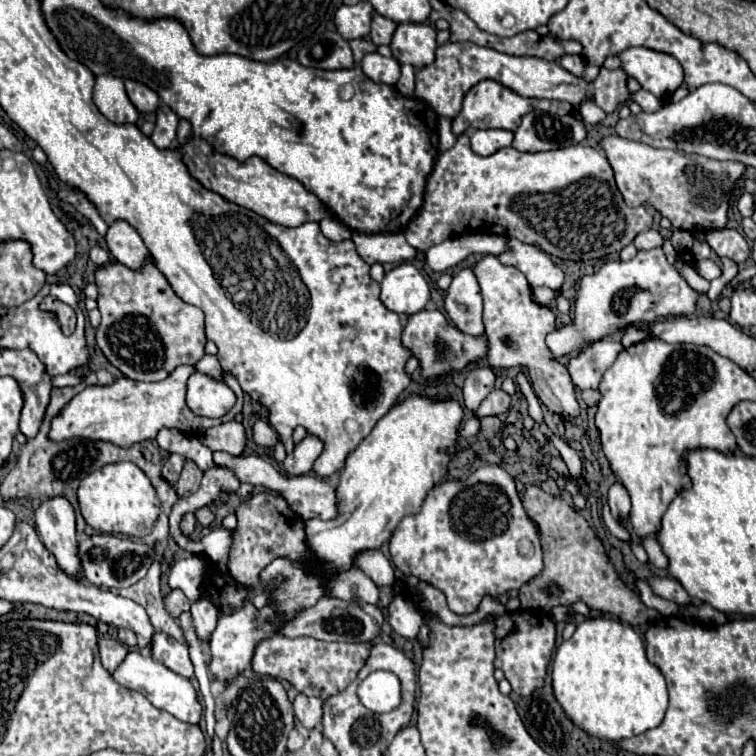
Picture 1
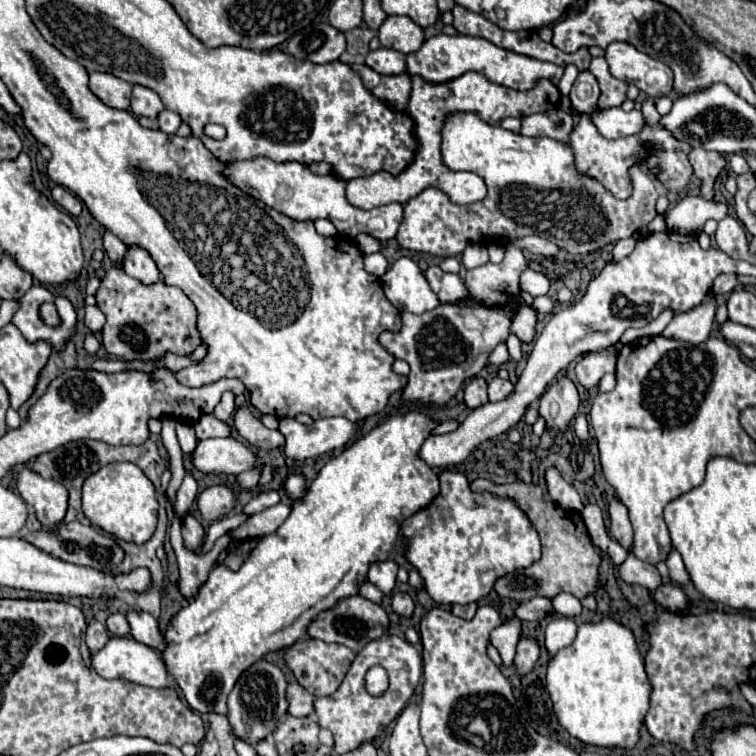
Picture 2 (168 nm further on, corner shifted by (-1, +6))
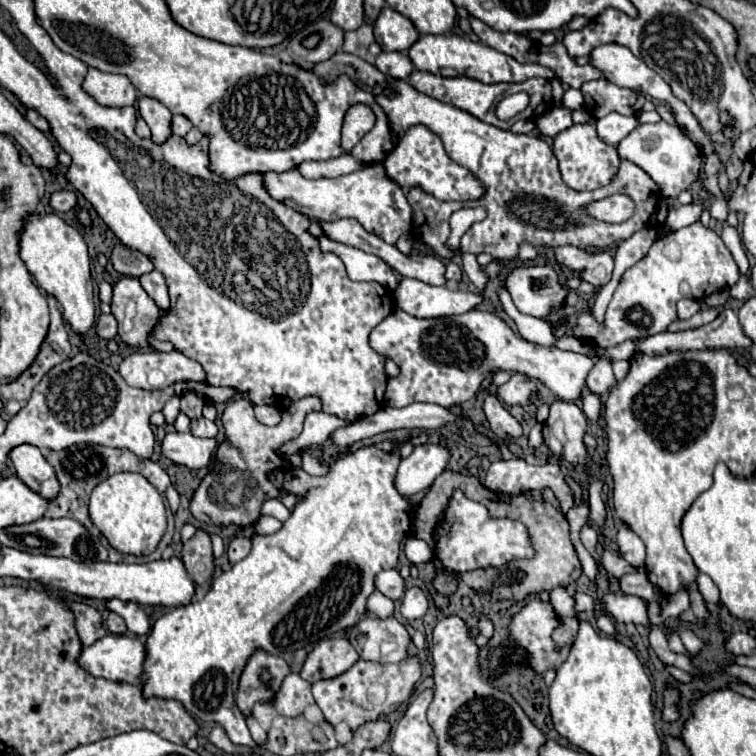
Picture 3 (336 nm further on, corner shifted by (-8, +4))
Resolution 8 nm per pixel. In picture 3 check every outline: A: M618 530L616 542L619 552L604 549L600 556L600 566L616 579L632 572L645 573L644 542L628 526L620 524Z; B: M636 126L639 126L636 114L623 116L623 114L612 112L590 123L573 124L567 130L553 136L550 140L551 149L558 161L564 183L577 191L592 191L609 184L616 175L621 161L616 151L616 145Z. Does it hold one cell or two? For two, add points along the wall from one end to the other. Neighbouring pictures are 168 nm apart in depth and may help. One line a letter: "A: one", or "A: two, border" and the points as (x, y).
A: two, border (617, 552), (633, 567), (644, 567)
B: two, border (594, 121), (596, 135), (602, 141), (615, 145)

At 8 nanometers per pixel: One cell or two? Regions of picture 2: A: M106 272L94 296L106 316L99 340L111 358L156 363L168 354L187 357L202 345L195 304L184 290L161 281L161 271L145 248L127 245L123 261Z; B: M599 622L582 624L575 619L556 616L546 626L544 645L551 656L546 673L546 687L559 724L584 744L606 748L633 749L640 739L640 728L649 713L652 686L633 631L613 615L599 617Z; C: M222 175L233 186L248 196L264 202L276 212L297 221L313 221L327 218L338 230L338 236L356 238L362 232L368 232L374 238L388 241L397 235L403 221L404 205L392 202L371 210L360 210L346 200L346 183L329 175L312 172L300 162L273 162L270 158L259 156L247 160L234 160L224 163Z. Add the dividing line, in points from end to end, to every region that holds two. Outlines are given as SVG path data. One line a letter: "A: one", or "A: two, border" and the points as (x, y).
A: two, border (119, 264), (128, 275), (139, 279), (145, 284), (160, 280)
B: two, border (579, 622), (572, 642), (551, 656)
C: one

